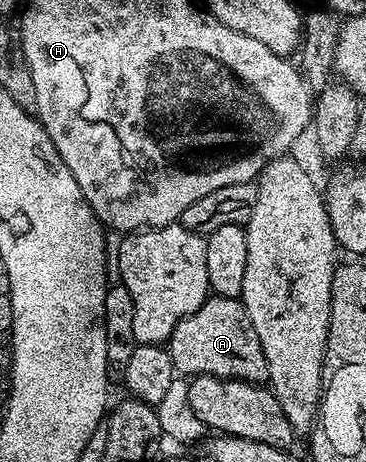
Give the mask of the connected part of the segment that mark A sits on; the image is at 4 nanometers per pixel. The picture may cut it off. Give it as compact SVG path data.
M206 297L199 311L187 315L187 319L171 331L167 348L174 370L181 375L206 373L212 377L227 377L231 381L254 383L264 382L269 375L259 335L255 335L255 327L251 327L244 305L235 297Z

